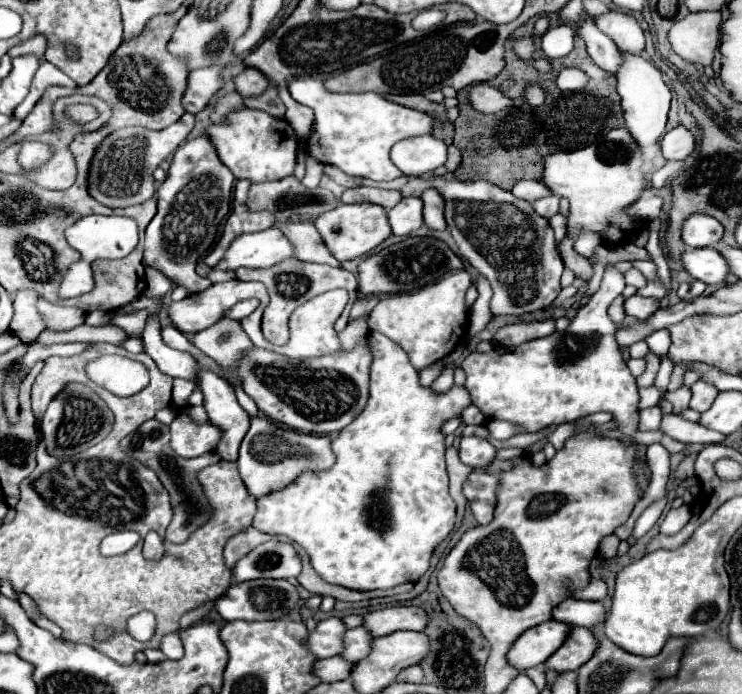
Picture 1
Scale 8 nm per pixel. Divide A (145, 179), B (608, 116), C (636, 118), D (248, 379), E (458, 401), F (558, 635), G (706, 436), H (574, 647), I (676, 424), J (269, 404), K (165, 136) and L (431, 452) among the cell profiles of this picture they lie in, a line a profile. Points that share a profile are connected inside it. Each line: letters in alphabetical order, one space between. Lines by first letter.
A K
B
C
D J
E L
F
G I
H

